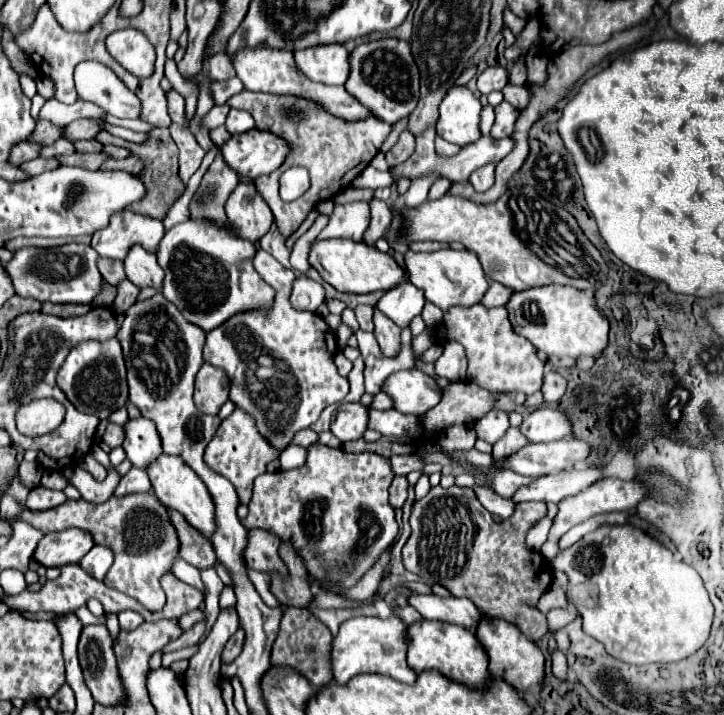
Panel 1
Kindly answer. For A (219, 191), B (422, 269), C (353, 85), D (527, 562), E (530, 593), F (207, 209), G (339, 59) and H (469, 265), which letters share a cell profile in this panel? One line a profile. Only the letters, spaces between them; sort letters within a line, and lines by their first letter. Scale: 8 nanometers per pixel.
A F
B H
C
D E
G

